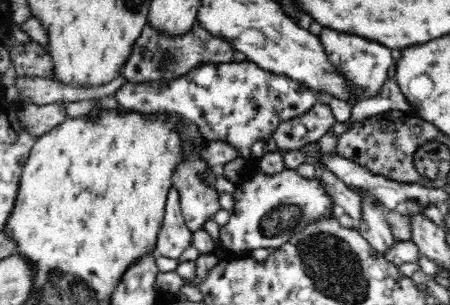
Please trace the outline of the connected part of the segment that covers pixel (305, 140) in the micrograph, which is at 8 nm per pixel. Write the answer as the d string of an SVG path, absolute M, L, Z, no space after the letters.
M317 103L310 117L300 116L281 122L273 132L272 140L279 152L297 150L321 139L335 121L329 105Z

